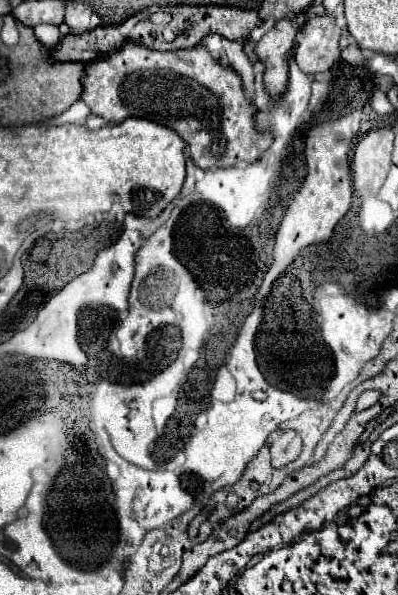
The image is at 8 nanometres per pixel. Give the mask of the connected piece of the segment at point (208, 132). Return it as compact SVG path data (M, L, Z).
M204 44L194 46L194 50L176 52L156 52L146 50L146 46L122 46L118 54L110 58L98 58L98 62L88 62L84 76L80 80L82 94L80 100L88 104L90 112L104 118L106 122L122 122L126 118L146 118L172 128L190 146L190 156L194 164L202 170L220 166L240 166L256 162L262 152L266 152L274 140L272 130L260 130L256 126L258 108L244 96L242 80L230 66L222 66Z

